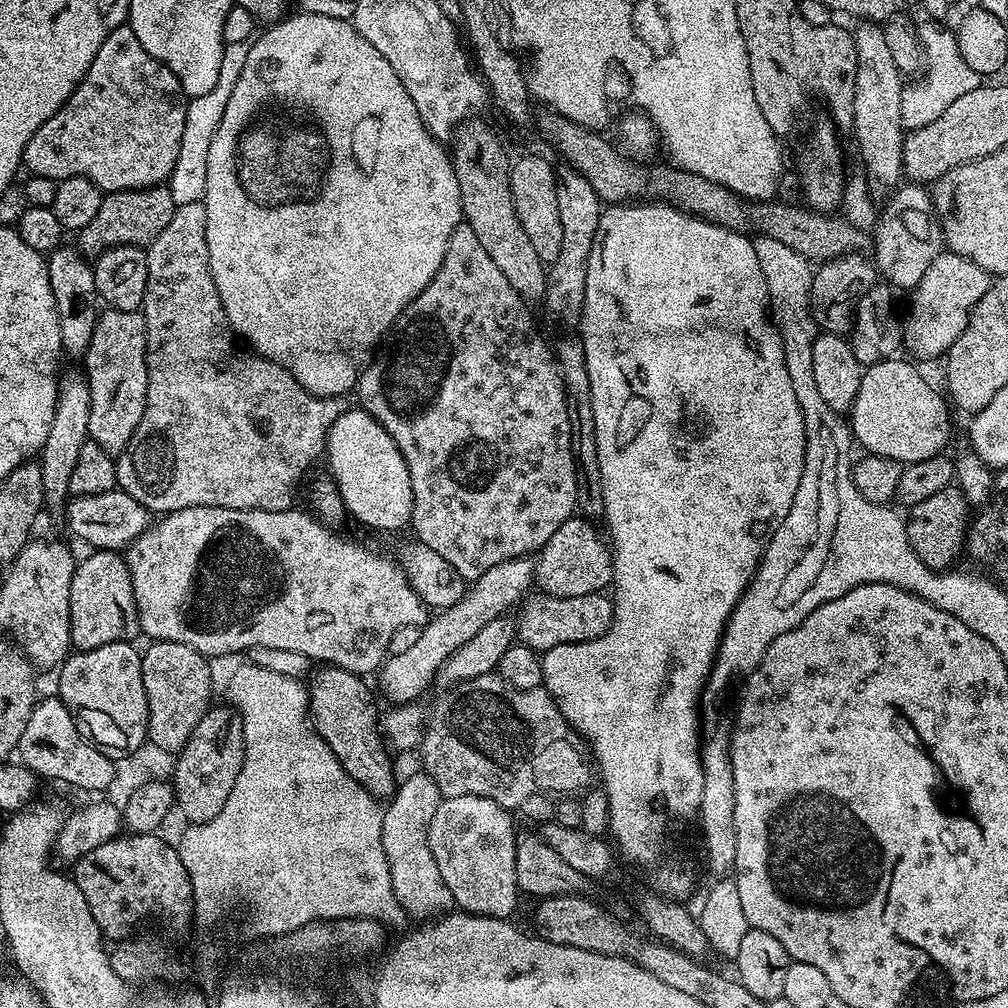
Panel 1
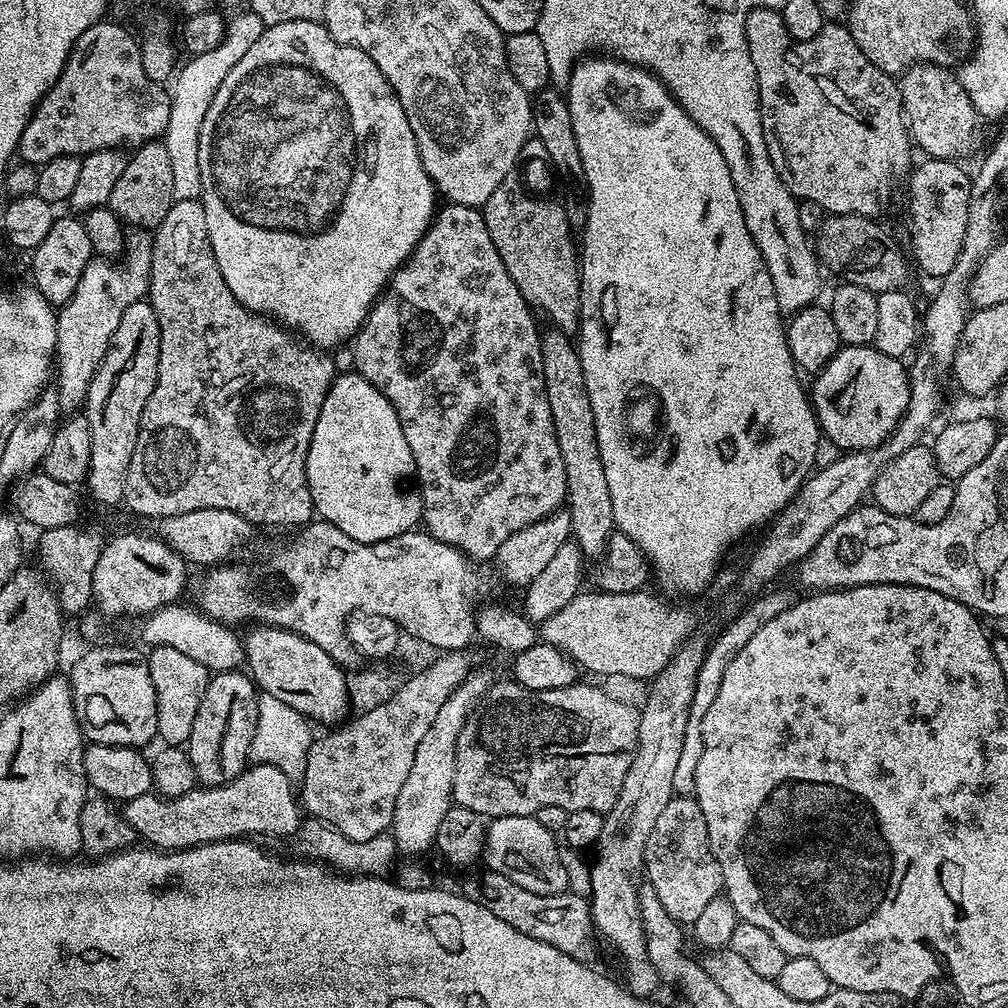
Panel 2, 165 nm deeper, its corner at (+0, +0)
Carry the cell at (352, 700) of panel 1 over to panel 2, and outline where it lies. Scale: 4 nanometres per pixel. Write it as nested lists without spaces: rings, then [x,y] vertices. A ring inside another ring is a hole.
[[[252,626],[247,632],[243,637],[244,659],[247,671],[260,692],[282,698],[286,706],[294,706],[294,710],[298,710],[298,714],[302,714],[309,721],[321,720],[322,723],[328,724],[324,726],[339,725],[347,717],[344,715],[350,711],[349,677],[345,669],[341,668],[334,658],[330,658],[326,650],[322,650],[322,646],[310,642],[296,632],[287,632],[286,629],[275,626]]]

